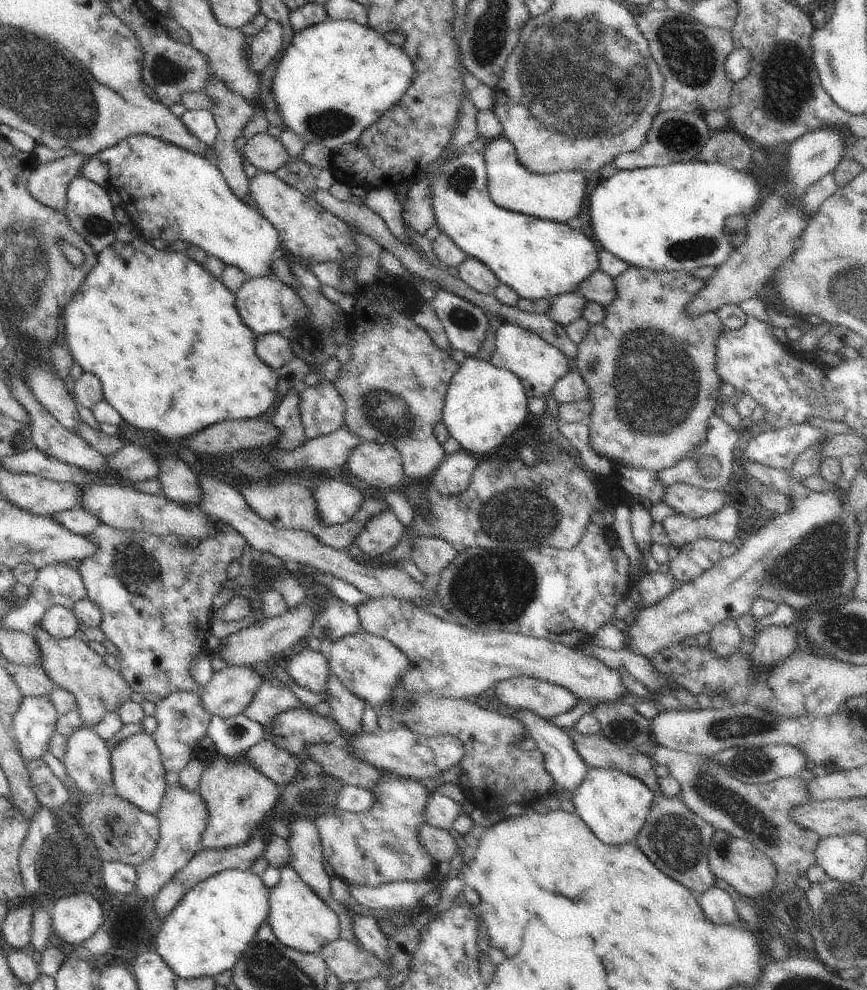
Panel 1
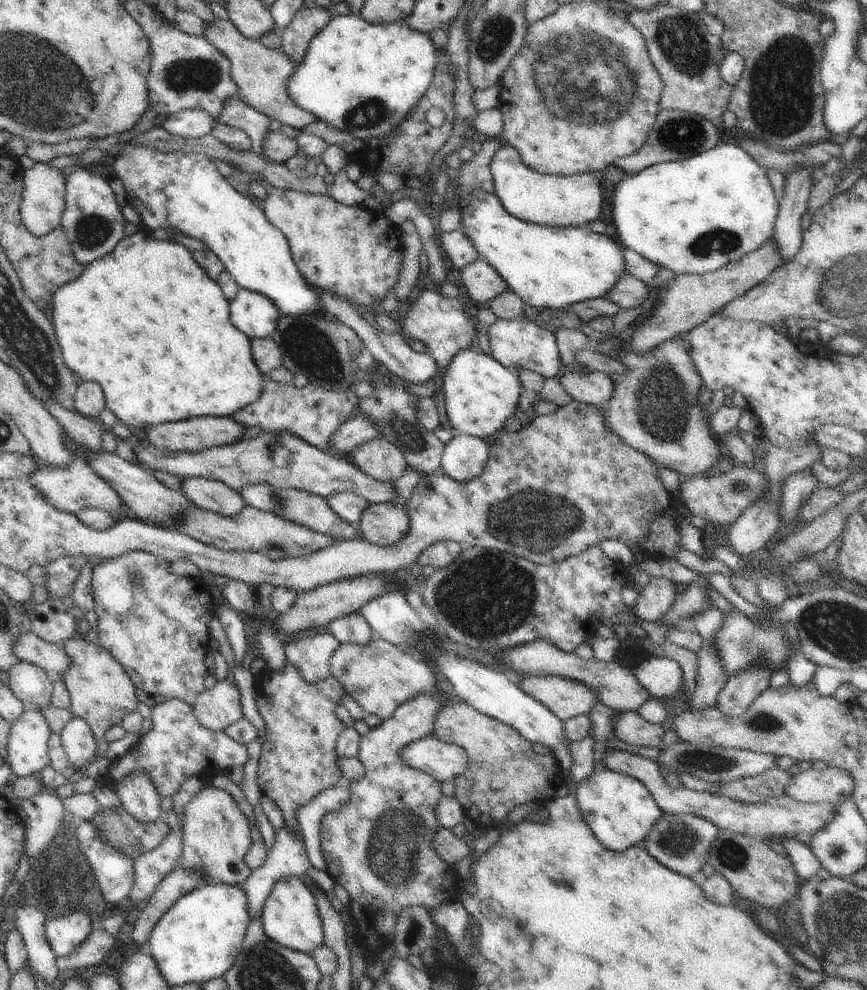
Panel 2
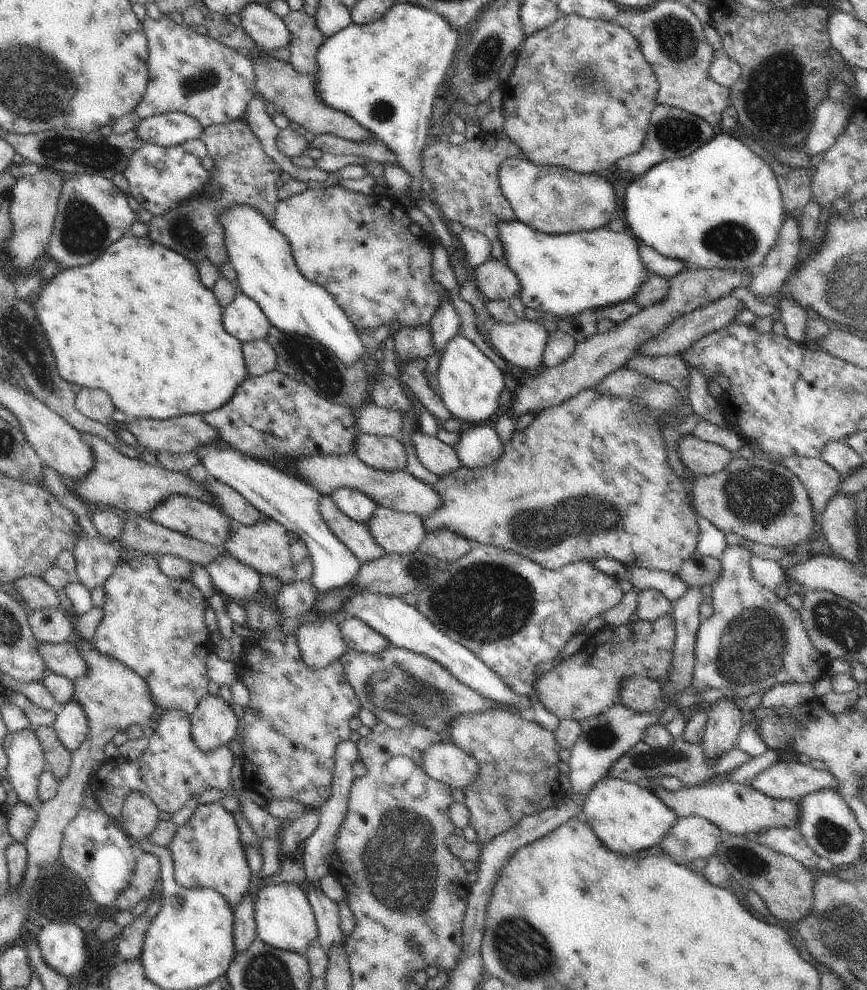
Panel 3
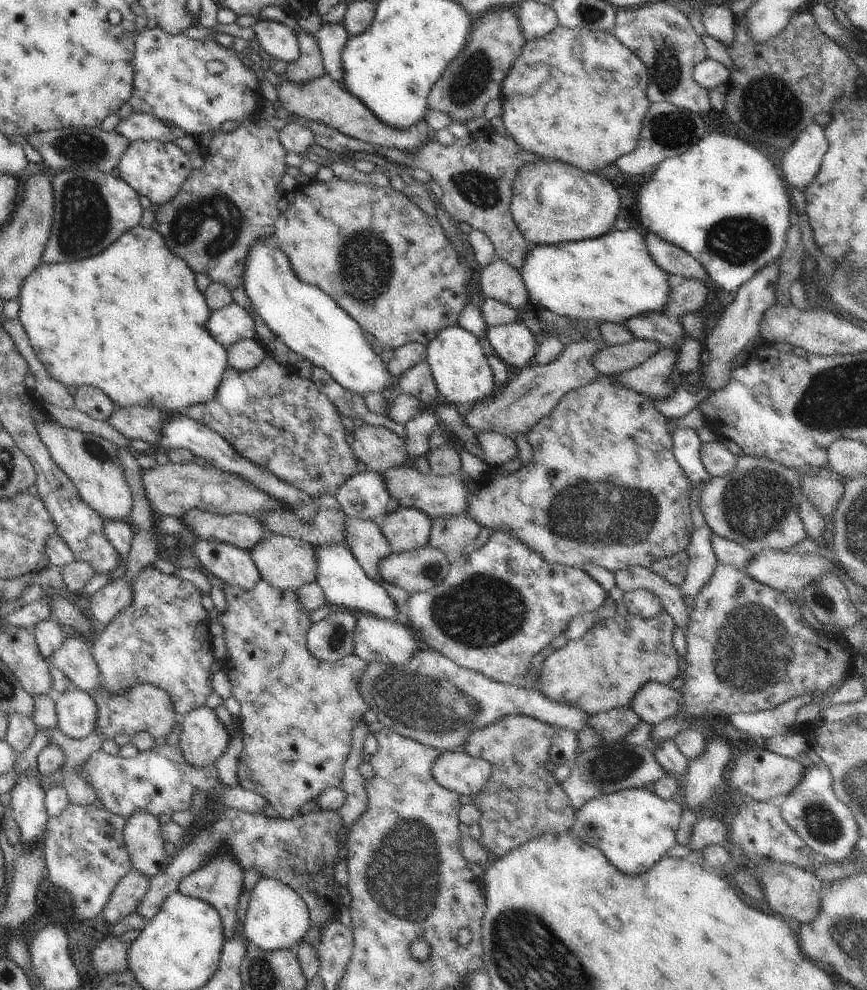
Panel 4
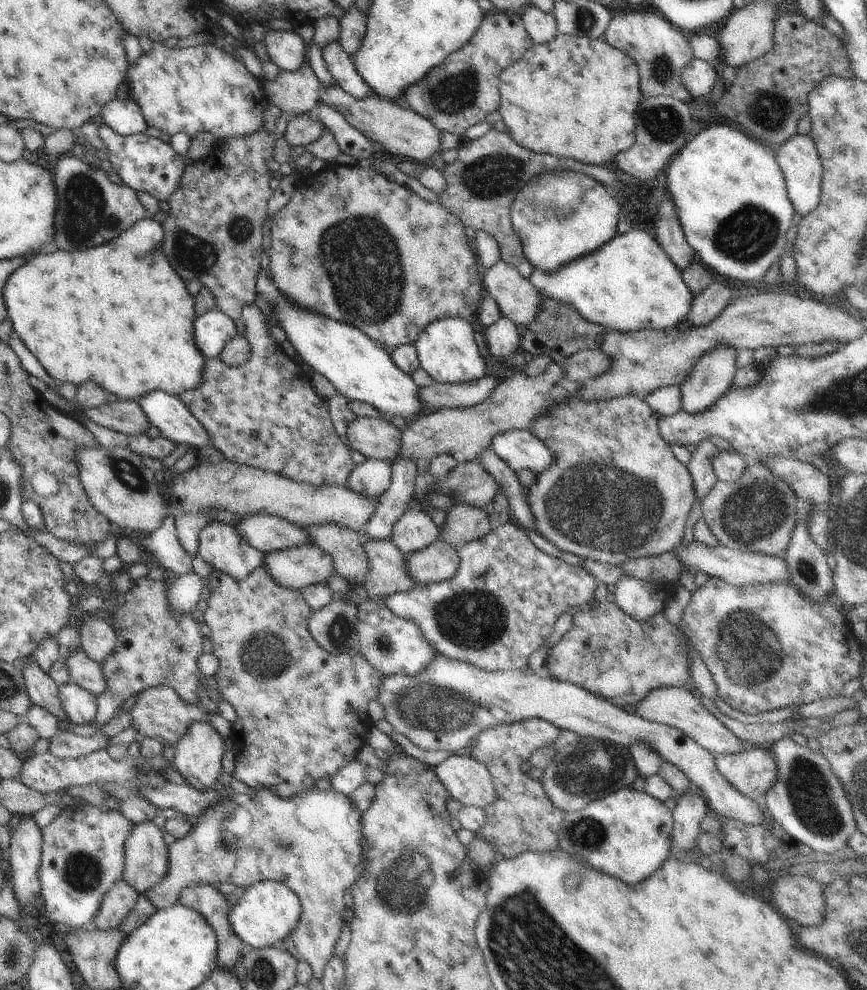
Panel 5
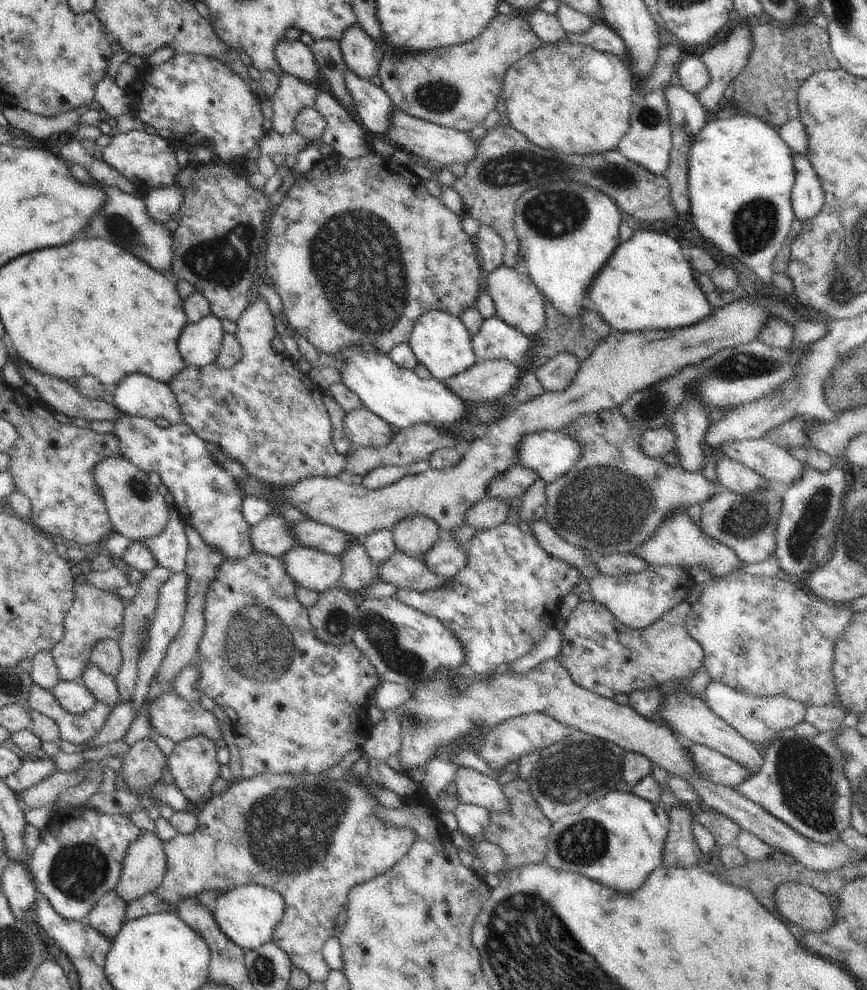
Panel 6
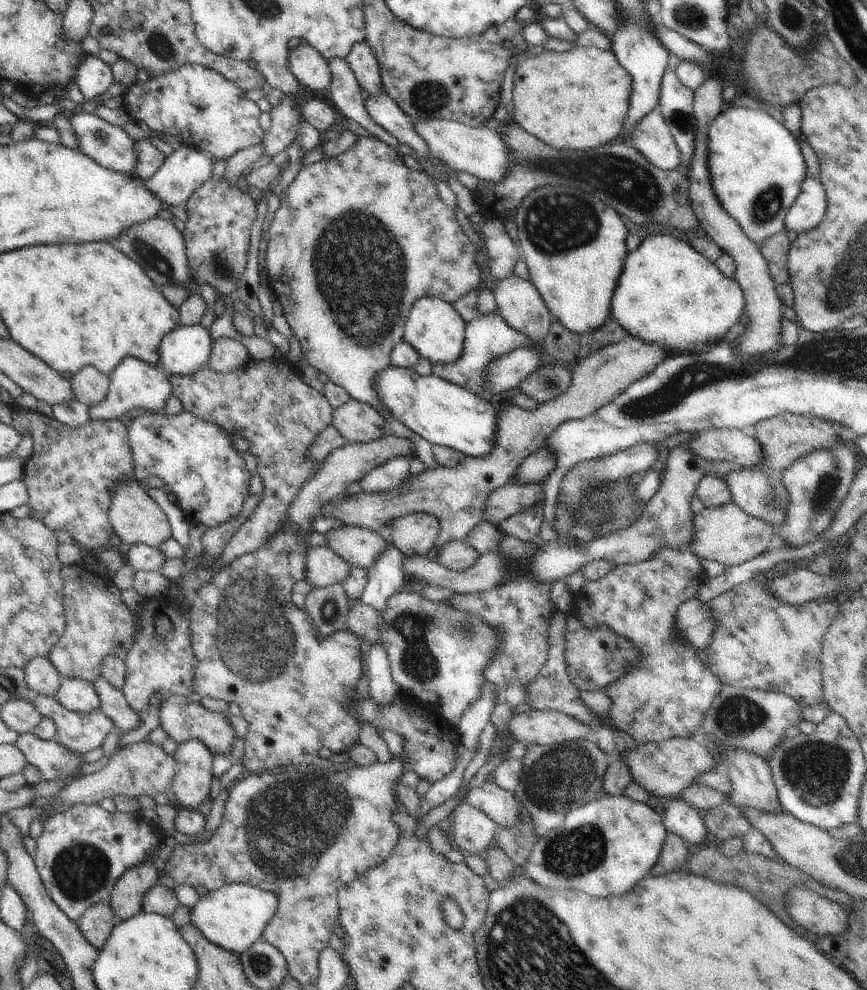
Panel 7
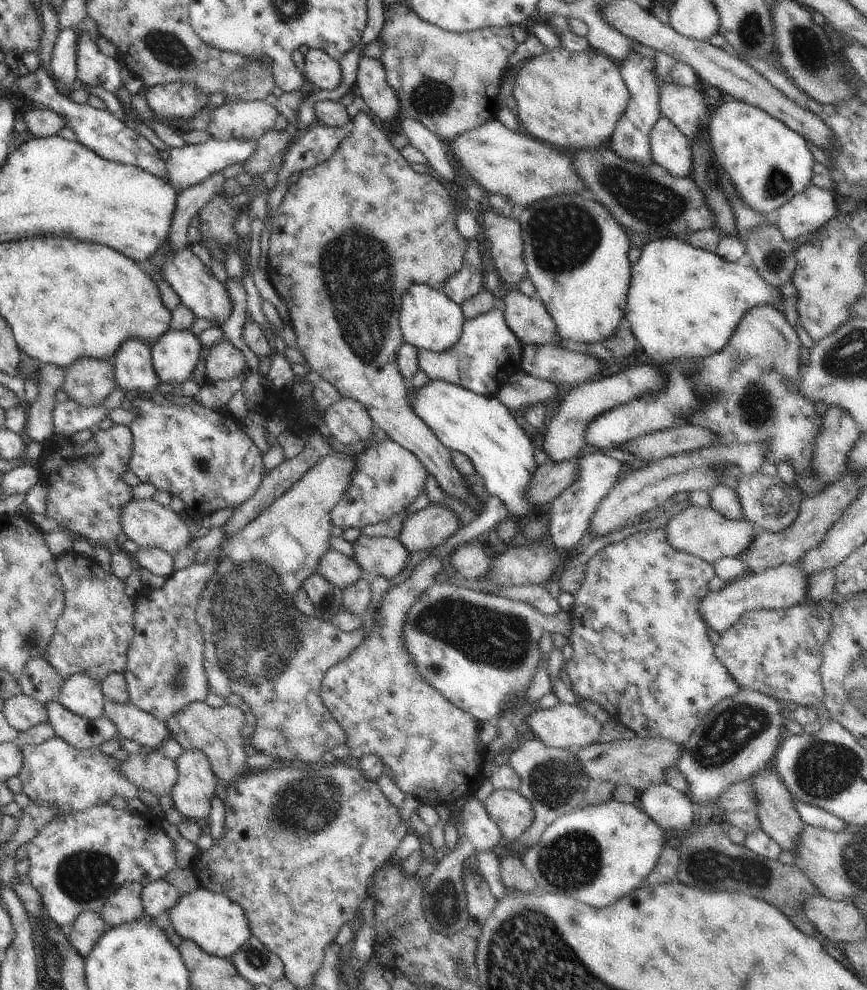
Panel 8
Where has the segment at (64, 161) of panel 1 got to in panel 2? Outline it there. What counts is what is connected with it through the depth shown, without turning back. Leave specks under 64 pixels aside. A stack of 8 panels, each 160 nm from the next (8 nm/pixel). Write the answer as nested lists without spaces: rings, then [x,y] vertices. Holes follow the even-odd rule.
[[[34,163],[23,176],[24,190],[21,196],[20,214],[29,233],[41,237],[50,234],[61,224],[65,207],[65,184],[67,177],[61,169],[49,163]]]

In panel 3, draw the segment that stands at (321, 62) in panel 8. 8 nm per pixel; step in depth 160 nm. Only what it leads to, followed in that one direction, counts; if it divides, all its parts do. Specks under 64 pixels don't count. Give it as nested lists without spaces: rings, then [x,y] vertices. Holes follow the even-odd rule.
[[[250,3],[240,14],[241,27],[250,35],[251,43],[269,52],[282,47],[288,47],[290,31],[282,18],[267,6]]]

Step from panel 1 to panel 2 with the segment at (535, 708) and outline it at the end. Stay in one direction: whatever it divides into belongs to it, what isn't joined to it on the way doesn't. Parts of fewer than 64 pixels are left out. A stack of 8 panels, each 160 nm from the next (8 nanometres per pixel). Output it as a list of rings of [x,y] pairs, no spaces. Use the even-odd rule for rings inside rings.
[[[526,676],[517,685],[534,700],[551,710],[562,722],[578,715],[588,715],[594,703],[598,702],[594,691],[585,684],[555,676]]]

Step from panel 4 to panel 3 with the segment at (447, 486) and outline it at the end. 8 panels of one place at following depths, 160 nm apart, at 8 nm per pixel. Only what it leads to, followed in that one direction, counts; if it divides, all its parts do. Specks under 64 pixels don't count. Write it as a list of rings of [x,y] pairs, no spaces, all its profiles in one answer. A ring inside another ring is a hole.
[[[354,452],[348,453],[347,455],[304,455],[291,464],[291,472],[293,473],[292,477],[296,477],[300,479],[302,483],[315,488],[321,495],[332,496],[339,488],[349,488],[369,496],[378,506],[390,507],[401,513],[414,513],[421,515],[422,518],[437,511],[437,508],[442,502],[441,495],[435,490],[432,490],[430,485],[417,480],[407,473],[406,470],[388,472],[372,468],[364,464]]]

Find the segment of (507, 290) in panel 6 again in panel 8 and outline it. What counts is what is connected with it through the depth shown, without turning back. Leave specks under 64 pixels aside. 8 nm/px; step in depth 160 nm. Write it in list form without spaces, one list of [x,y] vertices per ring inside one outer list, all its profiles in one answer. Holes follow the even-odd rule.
[[[512,288],[500,302],[508,328],[526,345],[550,345],[556,325],[544,303]]]

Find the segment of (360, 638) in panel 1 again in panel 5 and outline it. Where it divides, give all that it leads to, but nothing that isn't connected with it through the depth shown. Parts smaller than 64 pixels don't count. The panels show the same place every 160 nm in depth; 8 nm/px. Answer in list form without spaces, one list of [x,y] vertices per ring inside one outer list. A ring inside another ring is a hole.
[[[436,654],[425,669],[413,675],[396,673],[384,676],[378,694],[377,698],[385,708],[384,717],[392,724],[393,730],[407,736],[422,750],[464,753],[486,729],[529,718],[547,720],[559,729],[574,732],[580,737],[594,737],[627,747],[638,741],[652,743],[664,761],[678,766],[701,790],[712,814],[723,820],[738,819],[748,825],[762,823],[772,827],[756,801],[738,792],[720,774],[715,765],[716,755],[701,747],[685,732],[644,720],[635,713],[630,714],[571,682],[540,676],[528,668],[487,671],[472,663]]]

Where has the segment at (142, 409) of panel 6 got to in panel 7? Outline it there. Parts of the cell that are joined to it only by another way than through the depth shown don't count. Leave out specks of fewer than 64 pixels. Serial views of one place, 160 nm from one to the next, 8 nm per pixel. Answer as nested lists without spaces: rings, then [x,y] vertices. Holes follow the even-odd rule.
[[[126,357],[109,376],[109,391],[106,398],[91,407],[92,421],[122,419],[132,408],[145,408],[148,412],[161,412],[173,395],[173,386],[162,371],[154,365],[142,362],[134,357]]]

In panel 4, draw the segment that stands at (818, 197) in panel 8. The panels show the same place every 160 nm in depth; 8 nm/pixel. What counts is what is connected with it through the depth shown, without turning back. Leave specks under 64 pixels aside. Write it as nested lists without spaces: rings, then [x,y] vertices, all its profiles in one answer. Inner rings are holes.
[[[812,121],[781,158],[786,182],[804,191],[818,174],[828,147],[824,125]]]

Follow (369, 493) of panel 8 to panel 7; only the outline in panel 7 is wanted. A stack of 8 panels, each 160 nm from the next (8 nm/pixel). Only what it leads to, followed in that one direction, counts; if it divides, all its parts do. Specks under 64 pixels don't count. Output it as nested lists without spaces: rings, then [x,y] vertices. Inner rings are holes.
[[[396,457],[371,470],[361,481],[363,491],[369,493],[386,492],[396,488],[410,476],[406,457]]]

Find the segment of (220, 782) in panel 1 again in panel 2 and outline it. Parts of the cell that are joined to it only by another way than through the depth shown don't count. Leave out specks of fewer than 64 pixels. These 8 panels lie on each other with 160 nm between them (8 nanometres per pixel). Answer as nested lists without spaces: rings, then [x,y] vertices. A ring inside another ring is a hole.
[[[206,781],[183,814],[184,846],[179,868],[202,869],[205,872],[202,885],[243,885],[253,873],[244,862],[252,844],[251,822],[234,797],[227,790],[216,788]]]

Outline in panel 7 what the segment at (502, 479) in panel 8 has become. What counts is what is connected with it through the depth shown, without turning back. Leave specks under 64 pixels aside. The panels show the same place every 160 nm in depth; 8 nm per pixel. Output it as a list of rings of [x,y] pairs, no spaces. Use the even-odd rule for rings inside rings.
[[[394,364],[377,372],[373,382],[379,402],[391,413],[391,420],[402,422],[432,445],[444,445],[471,457],[484,456],[493,449],[498,413],[494,401],[480,398],[434,373],[420,376],[414,369]]]

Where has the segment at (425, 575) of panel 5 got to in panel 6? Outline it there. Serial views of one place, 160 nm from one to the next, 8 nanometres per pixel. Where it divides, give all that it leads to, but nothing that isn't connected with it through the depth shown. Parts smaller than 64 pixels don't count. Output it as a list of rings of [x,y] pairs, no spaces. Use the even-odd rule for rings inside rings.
[[[442,531],[439,540],[421,557],[430,572],[454,579],[468,564],[468,552],[448,532]]]

